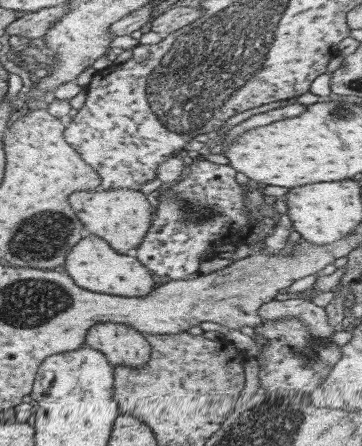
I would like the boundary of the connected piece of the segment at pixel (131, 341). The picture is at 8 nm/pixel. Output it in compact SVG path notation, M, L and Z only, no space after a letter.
M112 321L96 323L89 327L84 345L102 353L112 367L142 367L151 352L151 347L142 333L128 325Z

